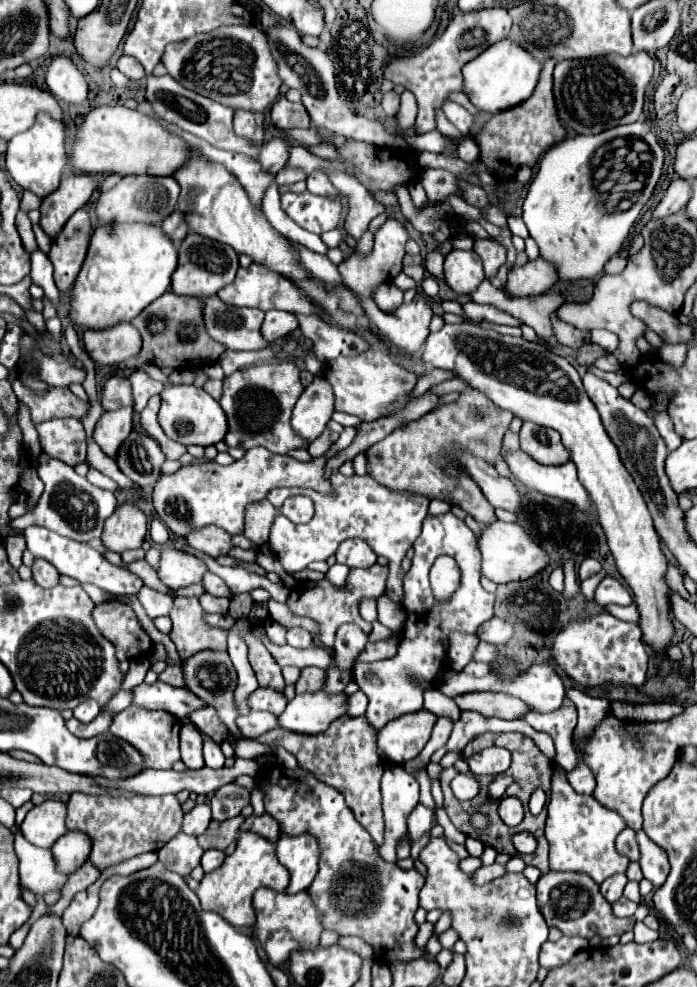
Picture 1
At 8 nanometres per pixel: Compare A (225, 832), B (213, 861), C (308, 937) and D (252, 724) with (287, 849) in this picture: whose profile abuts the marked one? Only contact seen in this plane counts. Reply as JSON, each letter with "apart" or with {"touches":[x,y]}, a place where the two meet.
{"A":"apart","B":"apart","C":{"touches":[295,893]},"D":"apart"}

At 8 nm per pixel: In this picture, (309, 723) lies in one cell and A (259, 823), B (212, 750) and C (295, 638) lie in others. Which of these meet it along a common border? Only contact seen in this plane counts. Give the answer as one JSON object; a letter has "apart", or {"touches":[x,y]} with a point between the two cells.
{"A":"apart","B":"apart","C":"apart"}

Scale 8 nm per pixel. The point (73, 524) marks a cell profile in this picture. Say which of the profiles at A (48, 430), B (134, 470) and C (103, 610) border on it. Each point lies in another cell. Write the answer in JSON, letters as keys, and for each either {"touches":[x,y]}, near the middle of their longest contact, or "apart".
{"A":{"touches":[57,459]},"B":"apart","C":"apart"}

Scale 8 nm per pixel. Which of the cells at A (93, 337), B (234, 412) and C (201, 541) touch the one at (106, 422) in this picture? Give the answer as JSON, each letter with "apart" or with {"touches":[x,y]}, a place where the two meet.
{"A":"apart","B":"apart","C":"apart"}

